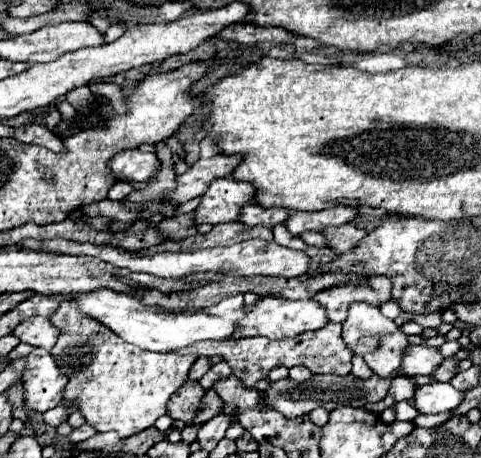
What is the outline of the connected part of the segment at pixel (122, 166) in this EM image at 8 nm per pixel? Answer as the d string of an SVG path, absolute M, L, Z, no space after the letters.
M127 149L113 155L107 165L117 181L147 181L157 169L157 155L141 153L139 149Z

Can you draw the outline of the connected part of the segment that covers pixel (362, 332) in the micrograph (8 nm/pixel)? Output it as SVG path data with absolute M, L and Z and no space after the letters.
M353 303L353 307L349 307L349 317L343 323L343 341L355 355L361 355L365 359L375 375L383 379L401 373L401 361L405 349L409 347L409 337L391 319L387 319L379 311L379 307L373 307L369 303Z

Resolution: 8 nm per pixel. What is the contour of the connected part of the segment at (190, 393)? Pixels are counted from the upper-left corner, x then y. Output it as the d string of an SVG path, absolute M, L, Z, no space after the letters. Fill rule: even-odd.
M189 381L189 383L185 383L185 387L179 387L173 393L167 413L173 419L181 419L185 423L191 423L197 417L203 395L205 395L205 389L199 385L199 381Z

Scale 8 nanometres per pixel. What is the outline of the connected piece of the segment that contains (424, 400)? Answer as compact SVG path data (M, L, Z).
M431 383L417 387L413 395L413 407L419 413L433 415L447 409L455 409L465 399L465 393L455 389L451 383Z

